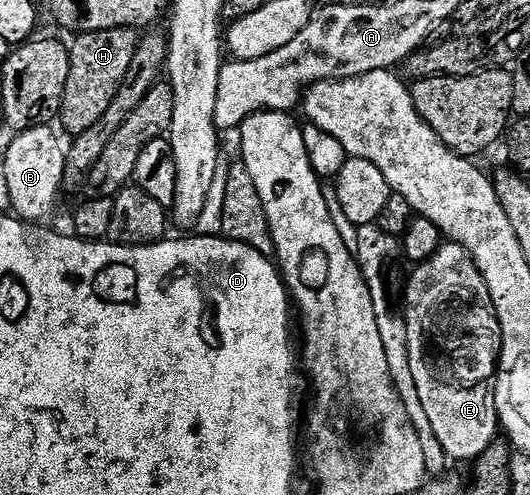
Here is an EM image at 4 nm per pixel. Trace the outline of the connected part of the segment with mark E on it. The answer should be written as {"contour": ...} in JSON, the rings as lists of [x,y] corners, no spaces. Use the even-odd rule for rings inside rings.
{"contour":[[[443,242],[428,261],[413,268],[406,283],[408,353],[413,380],[416,381],[421,404],[428,413],[436,438],[451,460],[473,461],[485,453],[499,438],[500,424],[494,400],[494,376],[498,374],[498,355],[502,351],[502,330],[476,261],[458,243]]]}

